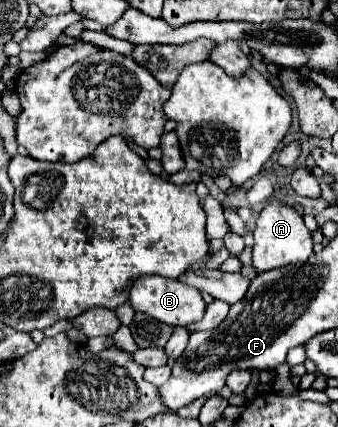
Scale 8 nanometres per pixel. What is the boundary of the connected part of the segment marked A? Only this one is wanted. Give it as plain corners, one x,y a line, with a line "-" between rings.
268,200
256,218
252,248
254,248
252,266
258,272
266,272
266,270
282,268
288,264
306,262
308,256
312,254
312,236
310,236
310,230
304,226
302,216
292,206
280,200

